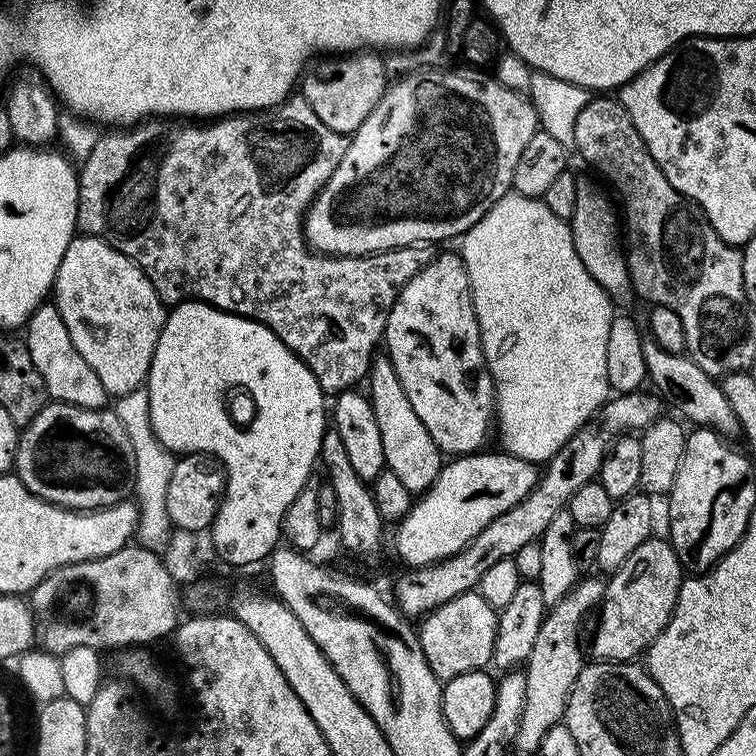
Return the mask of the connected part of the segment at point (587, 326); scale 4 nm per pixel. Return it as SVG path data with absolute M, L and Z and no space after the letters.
M515 194L503 196L501 200L494 202L491 210L470 231L464 233L462 243L464 243L462 249L464 265L470 278L472 301L480 327L480 341L484 347L484 360L488 363L488 371L492 373L492 382L496 386L498 432L500 428L499 447L510 456L528 460L537 466L543 465L551 456L558 454L558 450L562 450L562 446L566 446L571 436L583 424L593 419L605 400L609 399L610 389L606 378L606 337L610 334L610 322L614 315L613 297L604 292L602 286L590 276L589 271L578 258L578 253L574 250L574 238L571 237L569 221L558 218L554 210L544 205L543 199L535 200L529 196Z

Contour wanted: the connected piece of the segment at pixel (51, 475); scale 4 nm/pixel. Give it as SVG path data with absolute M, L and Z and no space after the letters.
M59 402L45 404L29 424L23 425L16 441L14 475L39 500L77 512L121 504L136 487L134 450L115 411Z

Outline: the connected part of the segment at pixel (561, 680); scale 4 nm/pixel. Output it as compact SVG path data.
M581 575L571 590L557 604L551 605L545 611L544 621L538 630L538 638L534 638L534 646L523 669L526 698L521 720L517 724L515 750L517 748L520 752L539 753L546 730L563 721L568 695L586 663L586 657L580 653L580 627L583 626L584 619L591 612L593 615L594 609L603 601L607 589L608 580L603 575Z

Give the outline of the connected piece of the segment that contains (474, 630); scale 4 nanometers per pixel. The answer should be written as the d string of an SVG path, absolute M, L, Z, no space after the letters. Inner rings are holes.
M476 590L463 592L458 598L438 606L430 615L423 617L421 624L424 625L419 625L418 628L420 645L422 646L422 654L426 654L426 662L436 679L443 682L454 678L458 674L487 669L496 641L497 619L497 609L492 608L490 602L486 602L486 598L482 598L479 591Z

